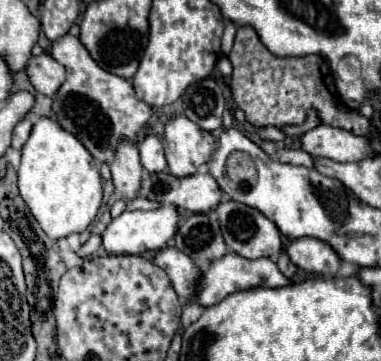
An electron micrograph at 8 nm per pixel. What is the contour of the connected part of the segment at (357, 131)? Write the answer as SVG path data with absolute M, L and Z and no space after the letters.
M238 27L232 53L228 55L234 73L230 79L230 91L234 103L246 113L252 125L302 125L308 111L314 109L318 119L326 125L346 129L354 135L364 135L364 115L340 103L332 71L324 57L274 57L258 39L252 27Z

